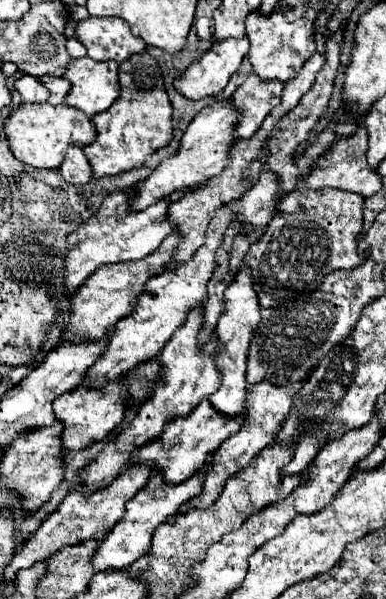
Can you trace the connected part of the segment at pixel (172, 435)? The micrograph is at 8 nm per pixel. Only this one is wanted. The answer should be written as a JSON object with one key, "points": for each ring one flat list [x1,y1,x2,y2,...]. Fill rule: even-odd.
{"points":[[205,399,187,417,179,417,179,419,169,421,169,425,165,425,165,431,161,433,159,439,151,441,149,445,143,445,141,449,135,449,129,465,147,461,153,467,153,471,157,471,165,477,167,485,177,485,177,483,193,477,193,473,197,473,205,465,207,455,213,453,221,445,221,441,225,441,227,437,237,433,243,419,245,419,245,415,235,417,235,419,221,417]]}

